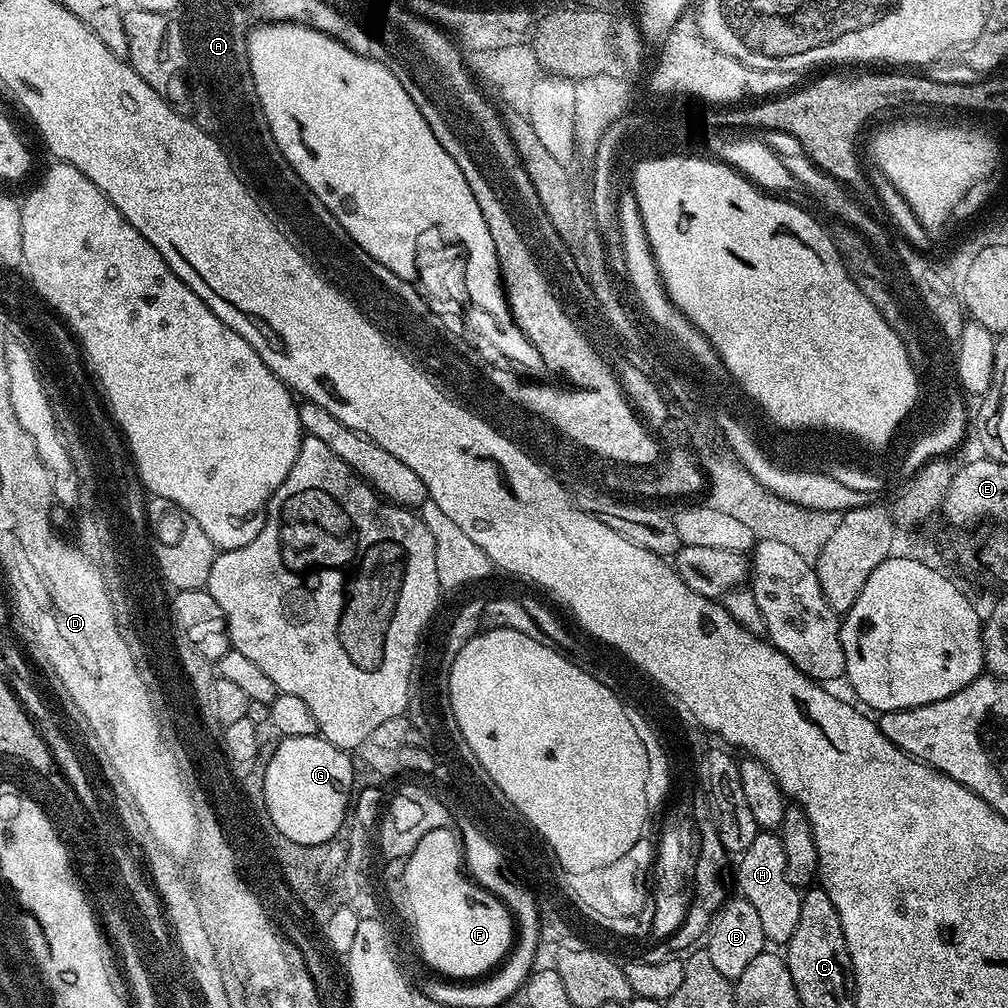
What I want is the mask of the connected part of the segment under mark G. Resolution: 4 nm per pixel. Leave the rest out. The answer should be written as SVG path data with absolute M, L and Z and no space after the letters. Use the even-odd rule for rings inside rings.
M317 734L306 738L283 737L276 745L274 756L268 761L265 780L265 808L273 826L281 832L289 845L327 844L345 827L350 809L348 795L352 792L351 755L344 751L338 756L338 750L334 750L334 745L323 736Z

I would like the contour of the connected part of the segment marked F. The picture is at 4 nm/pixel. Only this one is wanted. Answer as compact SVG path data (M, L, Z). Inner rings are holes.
M452 828L430 830L430 834L426 834L418 846L414 846L405 862L408 911L416 927L416 944L425 962L445 972L440 974L448 978L480 978L491 973L507 957L514 944L514 920L504 901L480 887L471 875L466 874L464 867L462 841Z

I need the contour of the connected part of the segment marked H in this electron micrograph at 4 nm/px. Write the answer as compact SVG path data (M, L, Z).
M757 831L754 842L750 842L750 846L746 846L746 850L739 853L737 862L734 864L734 872L736 868L736 888L739 895L746 902L750 902L750 906L754 906L754 910L758 913L758 918L762 921L762 934L765 941L772 946L787 945L788 940L794 934L794 930L798 930L798 914L800 913L800 897L801 889L795 888L790 882L790 878L786 878L786 850L782 850L782 842L776 832Z

